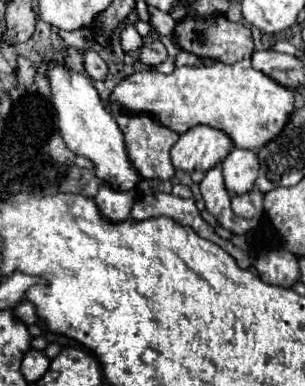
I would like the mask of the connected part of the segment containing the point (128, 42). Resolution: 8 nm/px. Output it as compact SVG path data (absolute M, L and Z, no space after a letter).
M126 23L126 25L122 27L122 31L120 31L120 45L122 45L122 49L124 49L126 53L128 53L128 51L134 51L134 49L140 49L142 37L138 35L138 31L136 31L134 25Z

